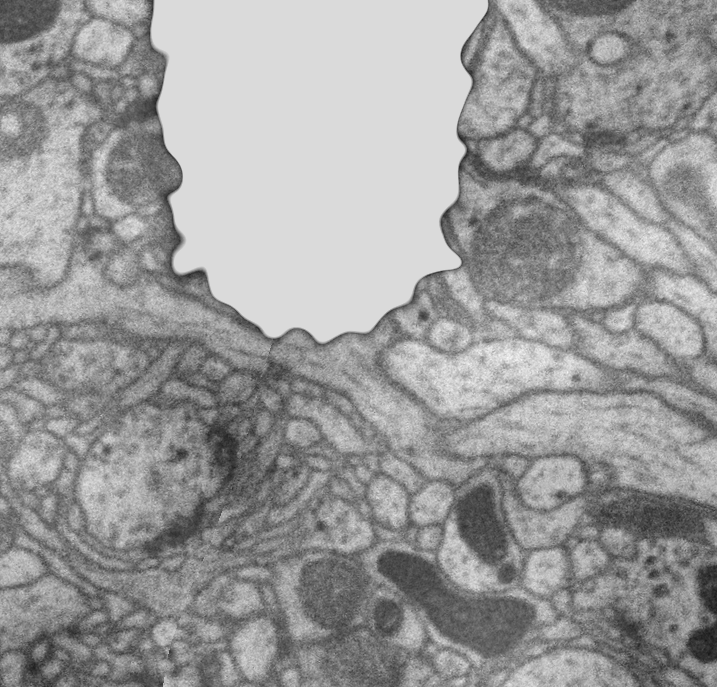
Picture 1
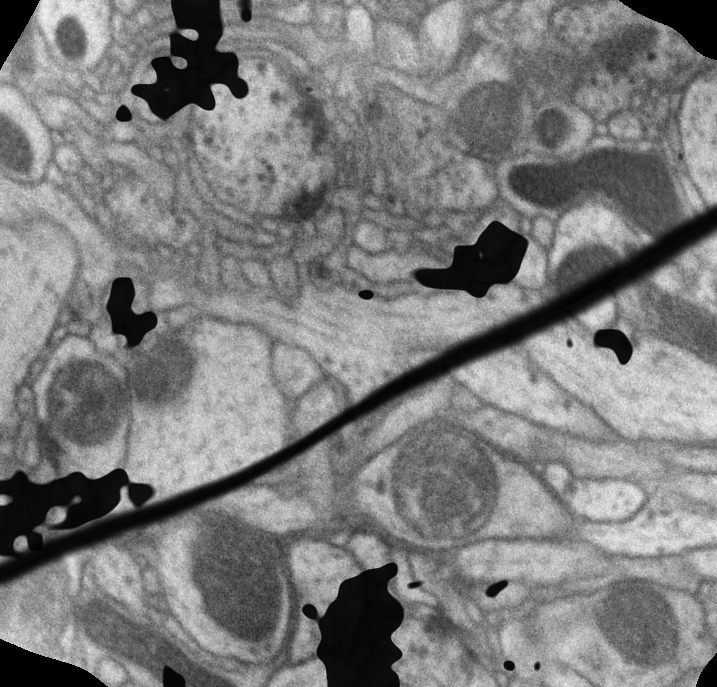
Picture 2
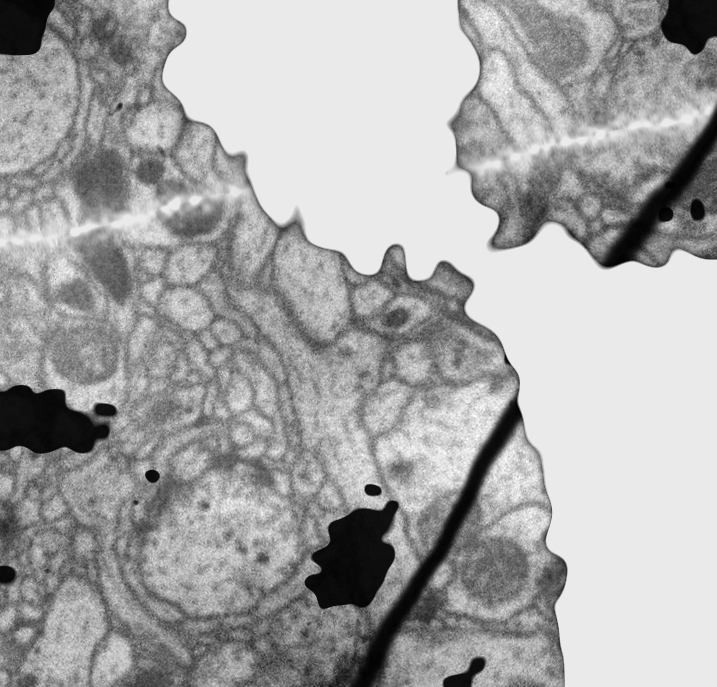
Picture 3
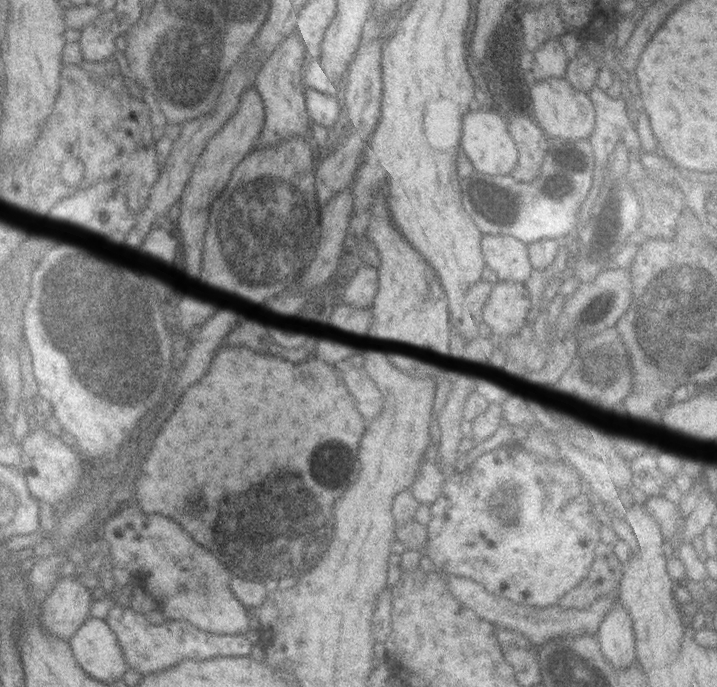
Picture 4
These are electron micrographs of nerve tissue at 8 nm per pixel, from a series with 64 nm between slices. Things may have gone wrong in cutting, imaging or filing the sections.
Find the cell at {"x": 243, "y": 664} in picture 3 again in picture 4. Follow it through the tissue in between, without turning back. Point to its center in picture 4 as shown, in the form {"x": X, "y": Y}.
{"x": 526, "y": 661}

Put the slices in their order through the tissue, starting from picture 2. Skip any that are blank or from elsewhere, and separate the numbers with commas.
2, 1, 3, 4

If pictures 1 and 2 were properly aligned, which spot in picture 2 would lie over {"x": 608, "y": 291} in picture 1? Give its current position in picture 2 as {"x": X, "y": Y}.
{"x": 534, "y": 496}

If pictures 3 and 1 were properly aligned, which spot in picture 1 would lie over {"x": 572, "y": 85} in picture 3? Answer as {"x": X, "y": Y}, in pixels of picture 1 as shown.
{"x": 646, "y": 170}

